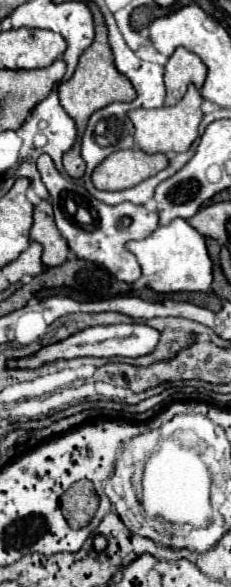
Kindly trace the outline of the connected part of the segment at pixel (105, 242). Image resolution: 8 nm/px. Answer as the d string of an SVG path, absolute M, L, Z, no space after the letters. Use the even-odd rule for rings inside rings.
M42 154L38 158L36 166L42 174L42 182L46 184L48 192L50 192L50 204L54 206L56 226L58 226L60 234L68 240L70 250L78 258L106 266L122 282L130 282L130 284L136 282L140 278L142 270L140 270L136 256L130 250L126 250L126 242L150 236L158 228L158 214L148 210L146 206L134 206L130 202L110 206L110 204L96 200L86 188L82 188L80 184L76 184L70 178L64 178L56 170L56 166L48 154Z

